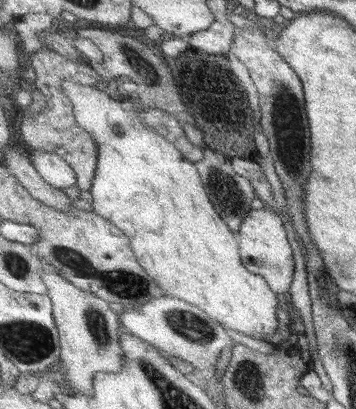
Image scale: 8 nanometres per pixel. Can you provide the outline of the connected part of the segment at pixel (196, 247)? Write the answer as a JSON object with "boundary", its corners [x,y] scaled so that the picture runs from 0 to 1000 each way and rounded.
{"boundary":[[[177,198],[177,218],[205,249],[216,298],[278,357],[270,430],[253,467],[264,487],[261,516],[323,545],[351,565],[351,575],[374,579],[374,614],[393,633],[393,645],[463,711],[463,724],[539,741],[624,797],[708,826],[778,814],[778,716],[739,675],[711,670],[688,655],[663,570],[610,518],[551,399],[531,394],[497,357],[438,325],[424,306],[413,306],[385,281],[385,274],[404,271],[399,244],[368,232],[329,247],[284,222],[275,208],[250,213],[205,198]]]}

